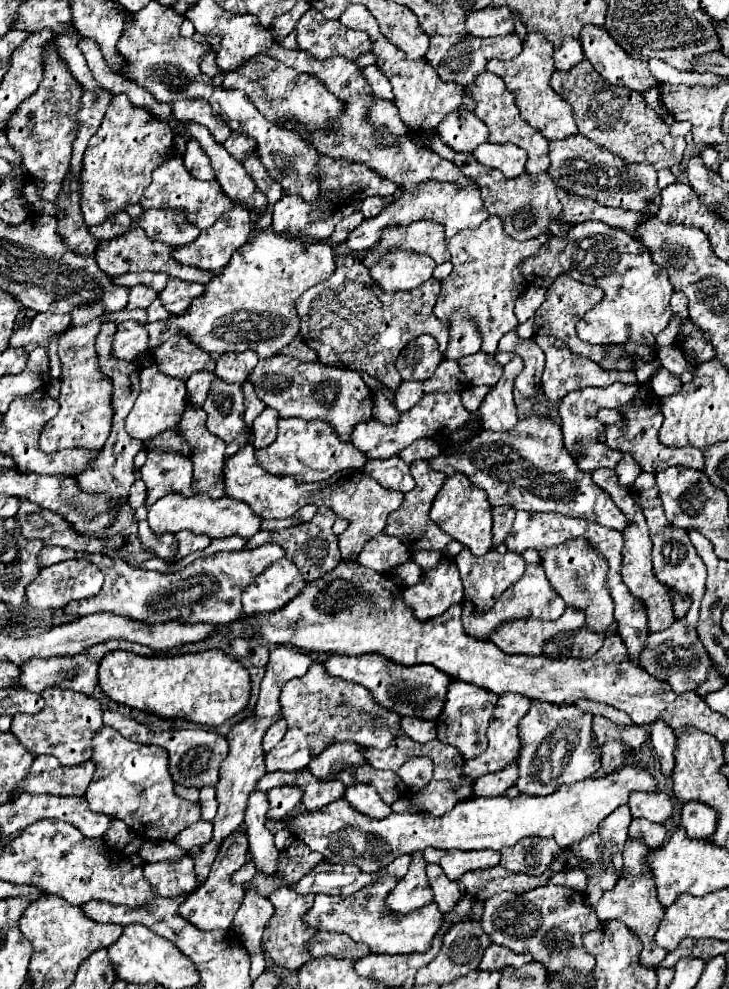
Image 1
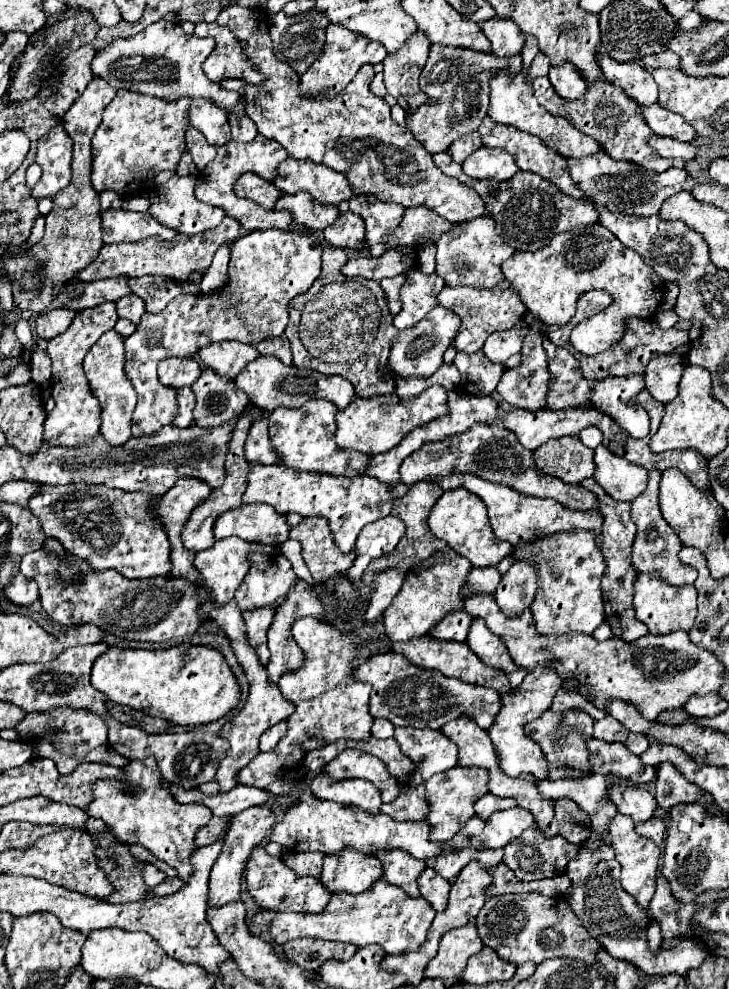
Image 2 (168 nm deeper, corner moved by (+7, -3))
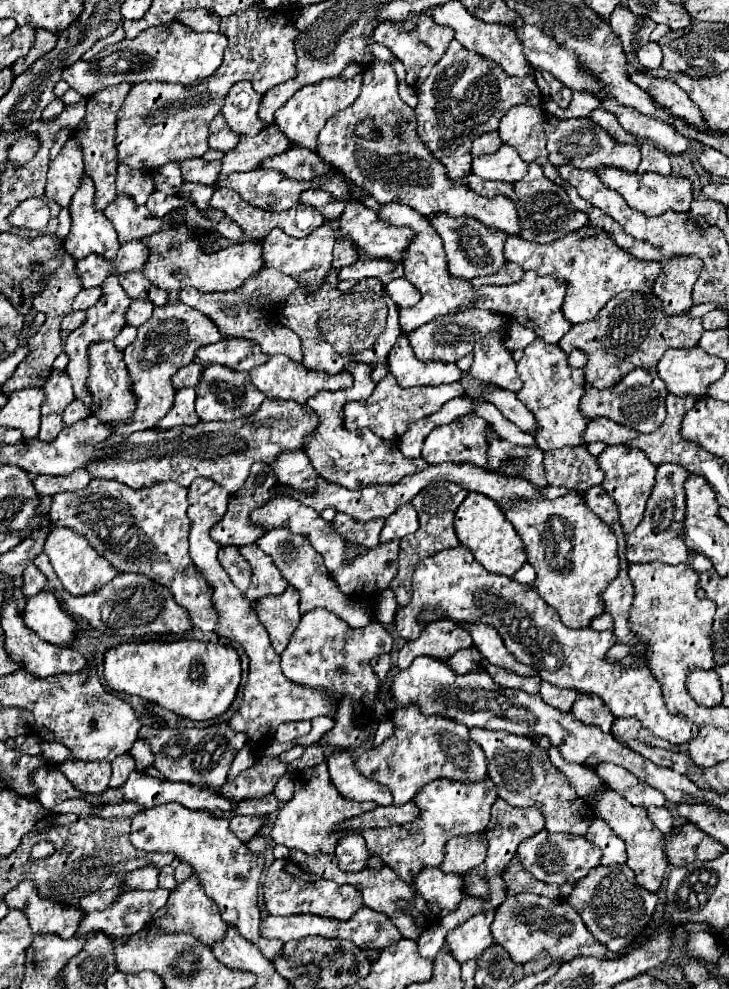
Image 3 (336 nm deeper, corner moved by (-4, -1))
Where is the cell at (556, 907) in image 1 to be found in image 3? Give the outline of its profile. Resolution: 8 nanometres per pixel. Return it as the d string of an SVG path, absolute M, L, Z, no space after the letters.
M518 893L506 897L506 901L496 909L492 921L494 941L504 947L514 963L528 963L538 959L540 953L550 953L554 961L568 961L578 955L604 957L608 947L602 945L584 925L576 909L564 899L548 899L534 893Z

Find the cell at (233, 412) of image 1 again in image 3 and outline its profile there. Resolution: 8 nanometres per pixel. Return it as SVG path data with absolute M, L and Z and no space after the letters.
M206 365L200 383L196 385L196 413L202 421L232 421L244 415L252 415L258 411L264 401L264 393L260 393L250 383L248 373L232 371L224 365Z

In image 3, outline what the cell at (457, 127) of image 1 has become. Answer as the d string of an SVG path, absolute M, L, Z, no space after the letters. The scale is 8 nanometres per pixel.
M498 131L492 133L484 133L482 137L478 137L472 145L472 157L480 157L486 153L494 153L498 151L498 147L502 145L502 139L498 137Z

